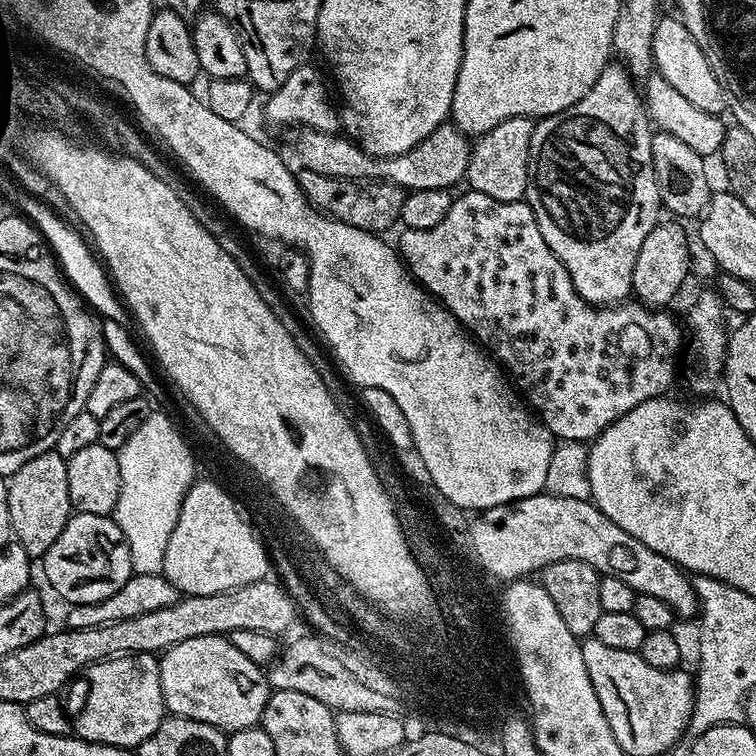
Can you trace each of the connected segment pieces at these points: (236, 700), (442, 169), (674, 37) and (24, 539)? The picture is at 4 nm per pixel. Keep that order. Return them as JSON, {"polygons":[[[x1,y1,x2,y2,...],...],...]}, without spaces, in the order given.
{"polygons":[[[227,635,186,638,186,642,178,642,163,653,159,661,164,707,171,715,206,722,210,726,220,728,225,734,255,728,260,724,260,716,270,695,265,669,250,662,250,658,246,658,246,654,242,654,242,650,238,650,238,646,234,646]],[[448,122,439,124,418,146,414,146,406,154,401,156,386,156,383,158,372,158,367,162,367,175,381,180,390,180,399,188,417,192,418,190,434,190,435,188,451,189,465,179,468,175,468,159,472,149,469,137,457,131]],[[657,19,652,36,652,55,659,75,664,76,666,82,670,82,670,86,674,86,678,94,682,94,682,98,698,106,698,110,706,110,712,116,720,116,727,109,728,92,725,85,716,77,716,69,706,58,701,41,692,37,688,25,682,19]],[[53,450,27,460,7,481,10,522,29,557,43,557,50,546,54,546,54,538,62,534,69,516,73,515,70,490,66,482,67,469,67,459]]]}

